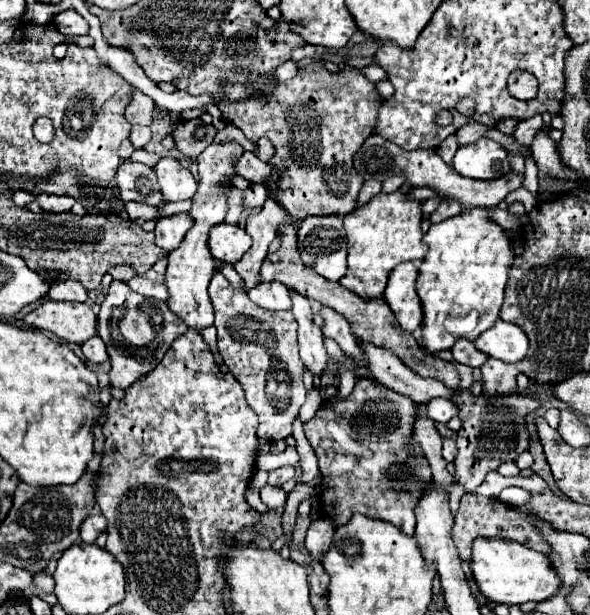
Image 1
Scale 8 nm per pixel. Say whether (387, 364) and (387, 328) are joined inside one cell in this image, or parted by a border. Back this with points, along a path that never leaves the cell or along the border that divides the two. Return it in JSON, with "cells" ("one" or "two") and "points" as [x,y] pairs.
{"cells":"two","points":[[366,344],[373,344],[378,348],[393,352],[394,356],[397,356],[398,360],[401,360],[402,364],[406,365],[406,368],[425,378]]}

